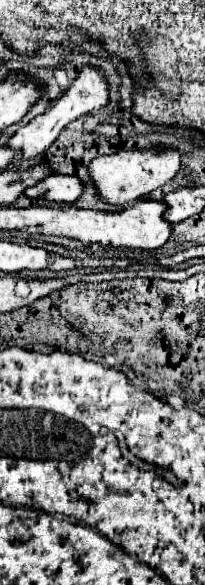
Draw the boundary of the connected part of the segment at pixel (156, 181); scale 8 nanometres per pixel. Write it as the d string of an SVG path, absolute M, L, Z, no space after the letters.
M119 150L115 154L91 160L89 178L93 180L99 200L113 206L121 206L139 200L141 196L147 196L149 192L169 182L179 172L179 164L181 164L181 154L177 150L145 150L145 152Z

